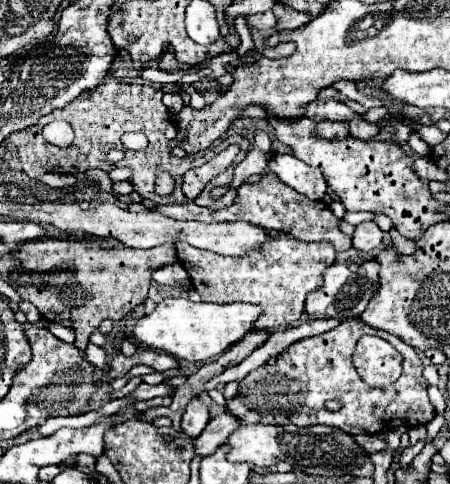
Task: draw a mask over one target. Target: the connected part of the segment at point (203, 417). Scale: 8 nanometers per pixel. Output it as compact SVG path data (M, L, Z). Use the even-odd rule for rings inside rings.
M194 398L194 400L188 404L188 408L186 408L184 416L182 416L182 424L180 424L180 426L182 426L182 432L184 432L186 436L196 438L196 436L202 434L204 426L208 424L208 420L210 420L208 408L202 404L200 398Z

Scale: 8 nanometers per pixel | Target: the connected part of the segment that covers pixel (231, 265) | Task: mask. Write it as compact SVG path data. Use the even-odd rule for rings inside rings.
M278 234L272 244L260 250L248 252L242 258L226 258L212 254L208 250L192 248L190 244L176 242L180 264L188 270L194 290L206 302L230 304L230 302L250 302L264 308L264 316L256 322L260 330L290 328L292 322L300 320L304 314L306 294L320 288L322 272L336 262L336 250L328 242L300 242L288 234Z

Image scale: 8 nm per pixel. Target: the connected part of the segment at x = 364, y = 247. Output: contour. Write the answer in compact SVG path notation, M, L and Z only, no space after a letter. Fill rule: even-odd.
M362 222L356 226L354 238L352 238L352 244L356 250L370 252L370 250L378 248L380 242L382 242L382 230L378 228L376 222Z

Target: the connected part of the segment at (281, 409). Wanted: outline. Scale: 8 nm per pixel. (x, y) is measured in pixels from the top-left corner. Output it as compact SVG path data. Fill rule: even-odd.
M344 320L334 330L320 336L302 338L288 346L282 354L268 360L264 366L252 370L238 384L238 394L226 400L226 412L240 420L242 426L248 424L272 424L272 426L314 426L328 424L338 426L346 434L380 434L398 426L420 426L434 418L434 406L426 394L428 382L422 378L422 362L416 350L400 338L374 330L362 320ZM364 334L374 334L384 338L403 357L402 376L384 388L368 386L356 372L352 364L352 354L356 342ZM330 398L340 398L342 408L338 412L328 412L324 402Z

